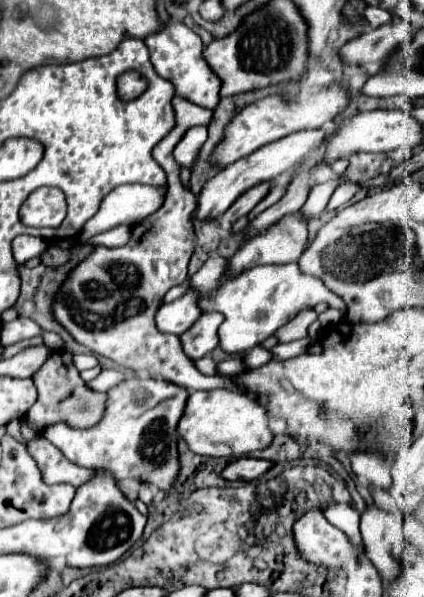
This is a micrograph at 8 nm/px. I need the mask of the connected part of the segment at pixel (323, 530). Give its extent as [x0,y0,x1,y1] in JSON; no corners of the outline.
[294,512,356,570]

